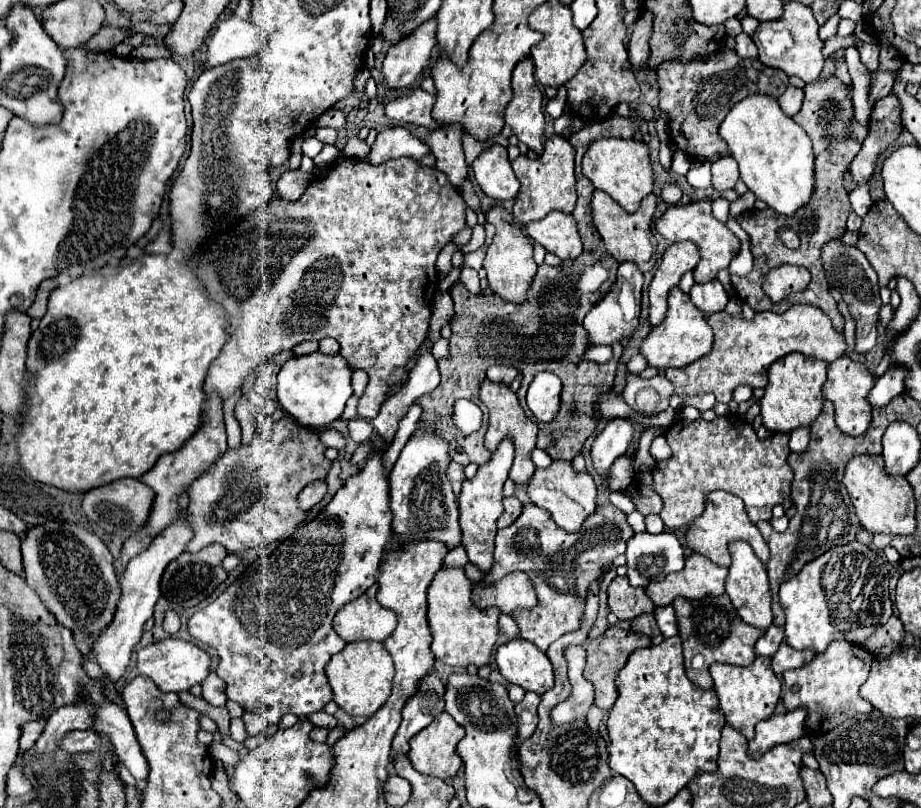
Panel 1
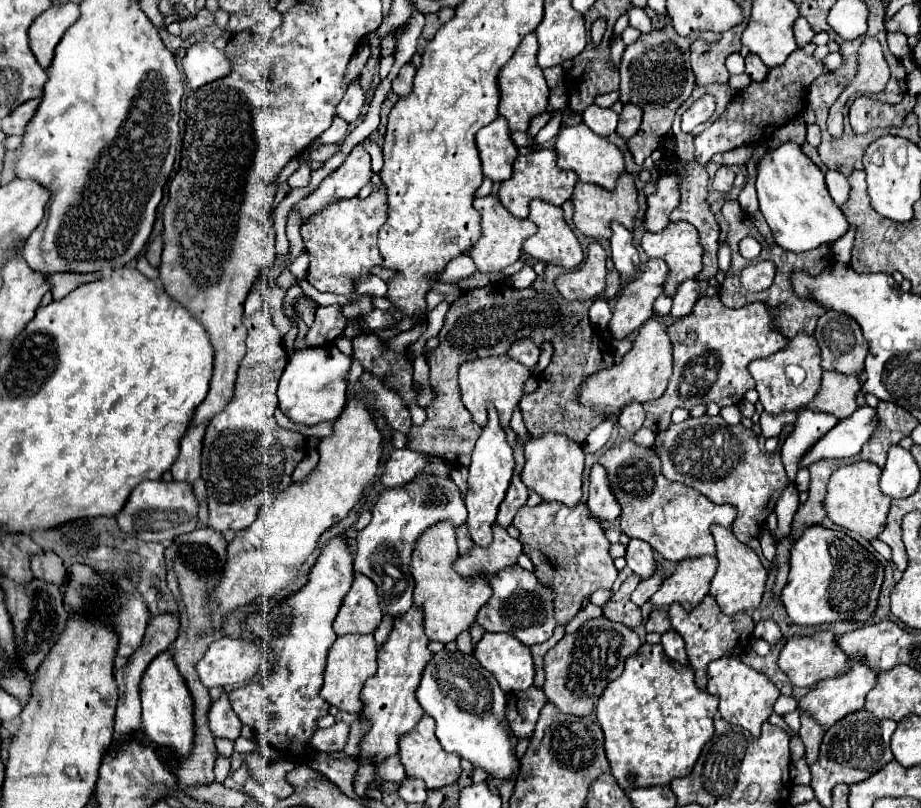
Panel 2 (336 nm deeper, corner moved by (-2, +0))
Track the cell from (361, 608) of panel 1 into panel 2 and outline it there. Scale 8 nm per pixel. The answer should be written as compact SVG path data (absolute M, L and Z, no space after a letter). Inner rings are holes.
M356 574L350 592L346 594L340 612L334 620L334 630L338 636L342 634L372 634L382 622L380 598L376 584L364 576Z

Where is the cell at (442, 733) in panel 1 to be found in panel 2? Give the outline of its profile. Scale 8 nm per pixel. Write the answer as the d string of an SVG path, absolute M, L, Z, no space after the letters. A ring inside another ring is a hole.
M422 716L420 722L412 728L412 732L406 732L400 736L400 758L406 768L408 778L420 778L426 782L426 788L442 788L448 784L454 784L462 772L460 768L460 756L458 754L448 754L442 750L436 734L434 734L434 720L430 716Z

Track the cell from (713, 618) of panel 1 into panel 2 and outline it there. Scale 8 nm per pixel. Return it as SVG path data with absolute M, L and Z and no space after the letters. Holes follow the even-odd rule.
M706 596L700 606L696 606L692 612L682 610L682 606L672 604L668 610L670 622L672 622L672 630L676 630L684 642L686 642L686 652L688 652L688 662L694 670L696 676L696 686L700 690L706 688L706 668L712 660L718 660L720 656L732 656L732 654L744 654L744 650L750 644L750 634L754 630L754 622L748 614L738 612L734 616L726 616L722 614L722 610L718 610L718 604L714 602L712 596Z

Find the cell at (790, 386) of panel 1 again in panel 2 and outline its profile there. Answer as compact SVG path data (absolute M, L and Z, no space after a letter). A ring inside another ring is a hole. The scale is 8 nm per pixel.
M798 332L794 338L788 340L788 346L778 350L776 354L764 360L752 360L748 364L752 378L756 380L756 390L760 394L760 404L770 414L780 414L784 410L798 410L804 408L820 390L820 350L812 334Z

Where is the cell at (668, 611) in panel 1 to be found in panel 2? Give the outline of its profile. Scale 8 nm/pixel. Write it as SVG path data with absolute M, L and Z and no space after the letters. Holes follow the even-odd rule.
M668 630L666 634L662 634L662 646L664 646L664 652L668 654L668 658L672 658L674 662L680 662L682 666L688 664L688 656L686 656L686 650L684 650L684 640L678 636L678 632Z

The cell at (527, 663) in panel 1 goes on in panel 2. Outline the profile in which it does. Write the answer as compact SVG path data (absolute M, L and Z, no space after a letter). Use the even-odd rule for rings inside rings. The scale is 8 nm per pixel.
M486 632L474 646L474 658L486 668L508 694L514 690L526 690L534 682L534 666L530 648L522 646L508 634Z

